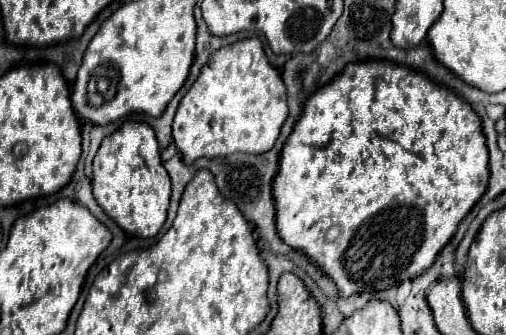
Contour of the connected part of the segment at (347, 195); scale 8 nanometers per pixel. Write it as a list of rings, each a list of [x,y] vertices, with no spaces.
[[[360,61],[350,63],[344,67],[340,75],[336,75],[328,85],[320,87],[304,105],[302,117],[294,125],[294,131],[290,133],[288,141],[284,143],[278,175],[274,177],[274,201],[276,201],[276,225],[282,241],[290,245],[292,249],[300,249],[302,253],[308,253],[336,281],[336,287],[346,297],[364,293],[364,291],[380,291],[390,289],[404,279],[412,279],[420,273],[424,273],[440,253],[440,249],[452,239],[456,233],[458,223],[468,215],[468,211],[474,207],[474,203],[484,195],[490,179],[488,169],[488,149],[486,149],[486,137],[482,131],[482,121],[474,113],[468,101],[458,97],[454,91],[444,89],[444,85],[434,83],[426,73],[404,67],[390,61]]]

